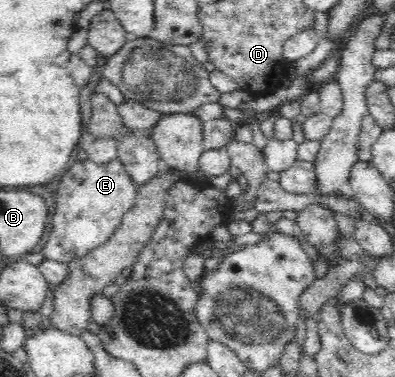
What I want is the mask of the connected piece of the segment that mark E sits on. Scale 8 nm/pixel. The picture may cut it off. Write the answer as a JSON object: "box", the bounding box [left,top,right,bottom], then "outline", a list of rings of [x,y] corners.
{"box":[42,158,137,263],"outline":[[[114,158],[111,162],[97,164],[86,159],[76,160],[58,177],[59,190],[52,229],[42,253],[47,260],[67,263],[83,258],[112,237],[122,218],[136,201],[137,189],[133,179],[125,171],[125,165]]]}

